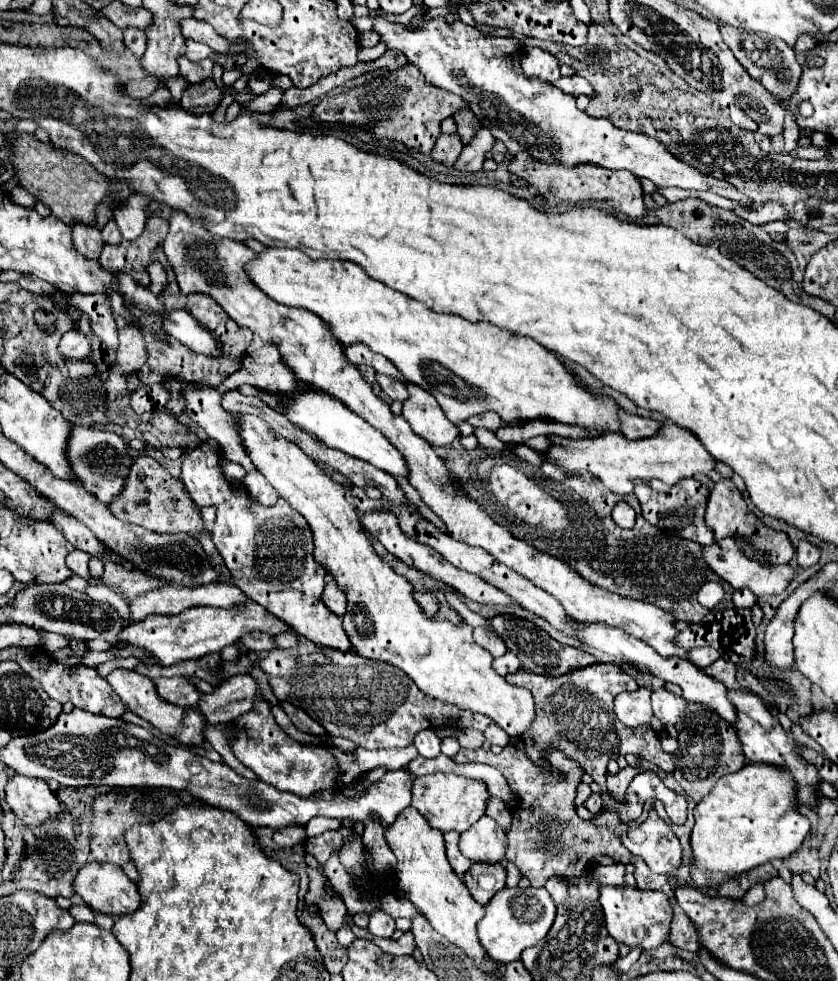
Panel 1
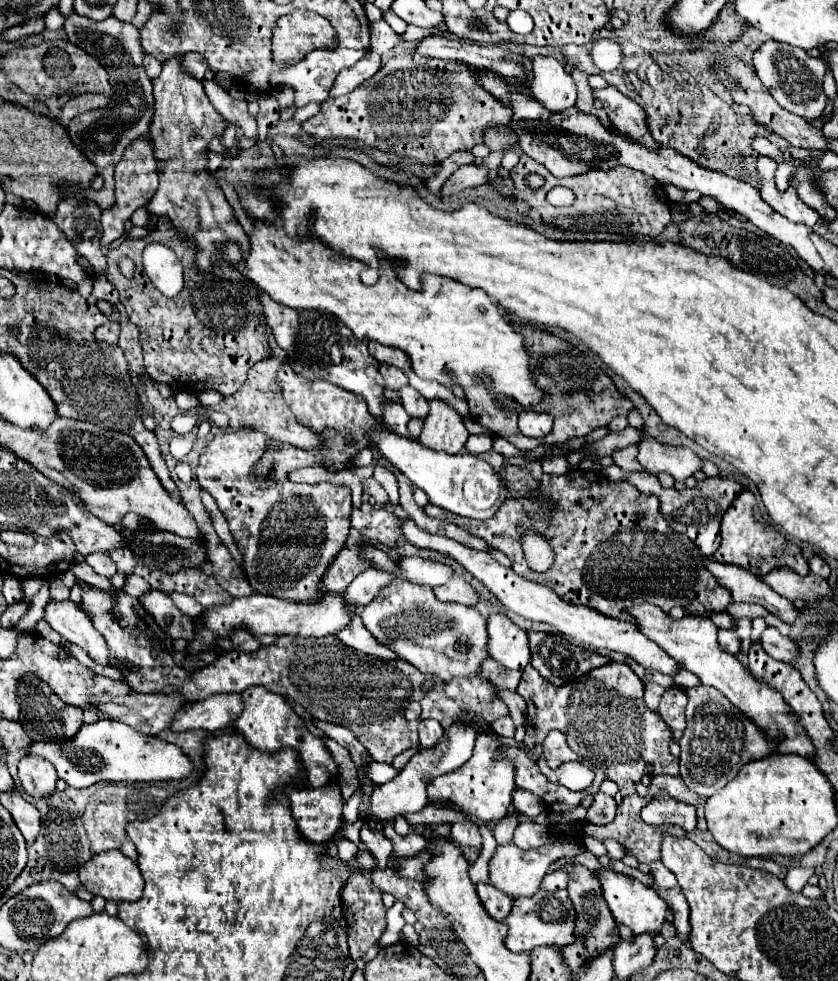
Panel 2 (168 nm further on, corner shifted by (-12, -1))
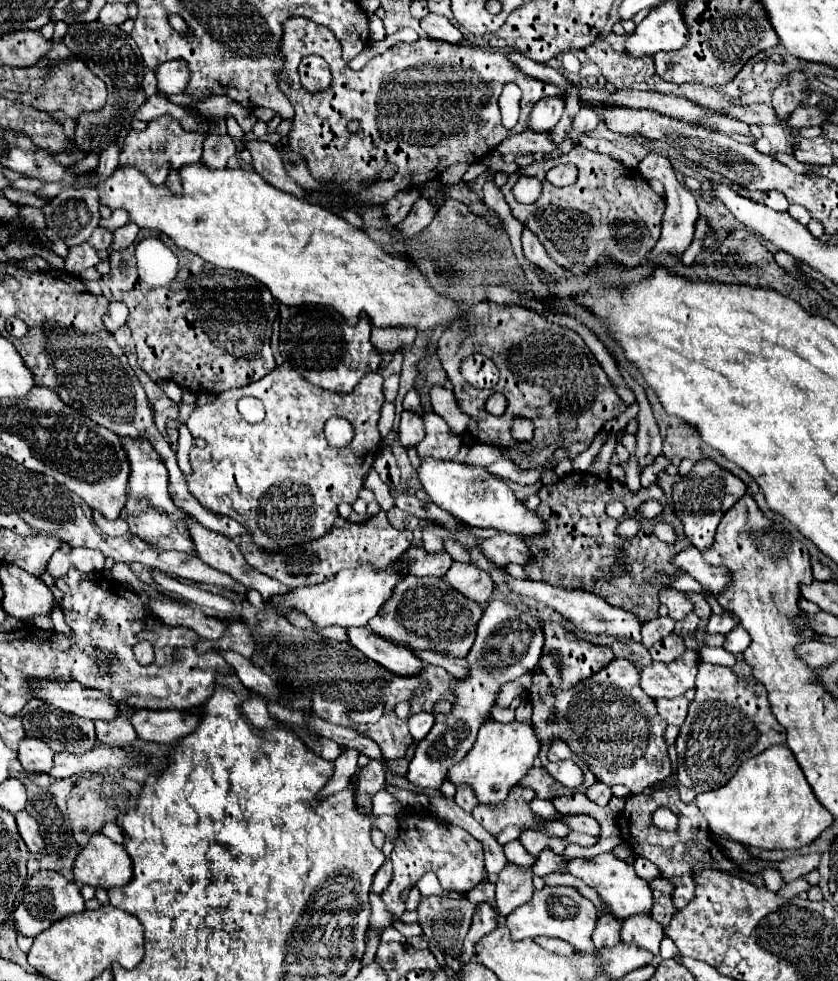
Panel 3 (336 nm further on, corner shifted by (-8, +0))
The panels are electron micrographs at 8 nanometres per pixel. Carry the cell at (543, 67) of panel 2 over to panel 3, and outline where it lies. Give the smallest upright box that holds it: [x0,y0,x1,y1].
[528,99,564,133]

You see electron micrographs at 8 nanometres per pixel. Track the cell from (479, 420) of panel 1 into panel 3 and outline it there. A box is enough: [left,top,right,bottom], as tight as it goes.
[438,301,626,457]

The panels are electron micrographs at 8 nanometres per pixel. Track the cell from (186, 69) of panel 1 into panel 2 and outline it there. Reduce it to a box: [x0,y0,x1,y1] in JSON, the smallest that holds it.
[202,78,258,138]

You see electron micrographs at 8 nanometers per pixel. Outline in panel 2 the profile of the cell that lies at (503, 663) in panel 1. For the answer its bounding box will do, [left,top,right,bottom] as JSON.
[484,658,520,690]

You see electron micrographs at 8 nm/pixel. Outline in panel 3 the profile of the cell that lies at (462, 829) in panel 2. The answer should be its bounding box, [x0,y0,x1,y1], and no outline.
[454,783,478,811]

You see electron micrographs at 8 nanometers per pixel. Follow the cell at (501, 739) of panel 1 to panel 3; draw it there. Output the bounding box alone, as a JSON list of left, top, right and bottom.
[492,705,514,723]

